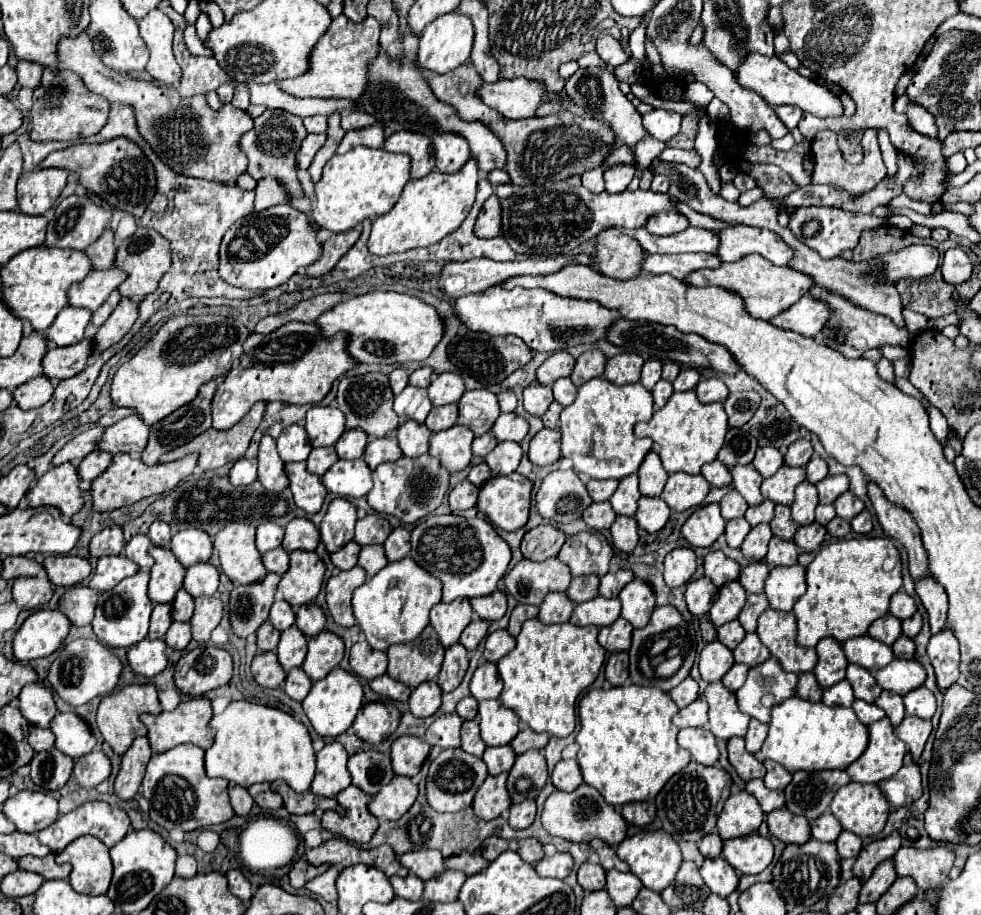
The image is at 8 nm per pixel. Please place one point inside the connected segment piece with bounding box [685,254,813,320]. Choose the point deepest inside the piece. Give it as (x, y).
(767, 289)

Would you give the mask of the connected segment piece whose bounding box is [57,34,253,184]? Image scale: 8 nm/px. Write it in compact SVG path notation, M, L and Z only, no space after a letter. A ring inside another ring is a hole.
M79 34L77 38L61 38L57 44L57 58L63 68L77 72L91 92L107 98L109 102L131 104L137 116L139 132L175 172L225 184L235 184L237 178L245 172L247 158L239 152L237 146L239 136L253 128L253 120L245 110L239 110L233 104L225 104L215 112L203 94L181 98L171 88L133 80L115 70L109 70L93 52L87 34Z

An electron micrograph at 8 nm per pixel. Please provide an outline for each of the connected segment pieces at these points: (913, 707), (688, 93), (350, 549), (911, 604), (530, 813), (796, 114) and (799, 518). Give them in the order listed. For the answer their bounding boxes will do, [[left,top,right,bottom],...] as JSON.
[[903,686,937,720],[683,82,713,106],[331,542,361,570],[889,590,917,620],[509,800,535,830],[775,106,801,130],[791,482,817,526]]

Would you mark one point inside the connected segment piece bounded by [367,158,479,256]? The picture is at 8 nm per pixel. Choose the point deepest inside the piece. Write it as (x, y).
(429, 209)

